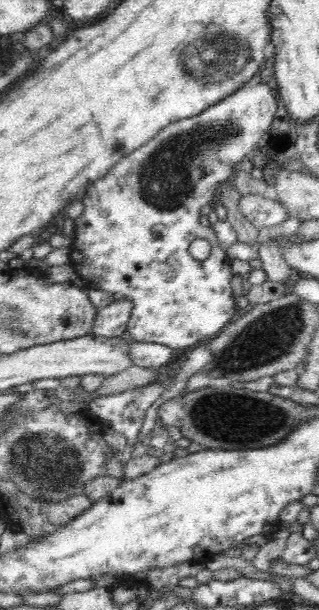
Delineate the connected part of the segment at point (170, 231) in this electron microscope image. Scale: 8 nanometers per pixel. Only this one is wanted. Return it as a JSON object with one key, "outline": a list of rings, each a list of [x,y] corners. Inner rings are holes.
{"outline":[[[253,82],[243,85],[239,90],[232,95],[226,96],[223,100],[217,102],[213,106],[206,108],[191,118],[184,118],[171,122],[161,132],[157,132],[149,142],[142,145],[138,150],[132,151],[129,155],[124,156],[118,160],[105,173],[105,178],[96,180],[87,188],[82,203],[84,204],[84,211],[79,217],[74,219],[73,242],[72,251],[69,264],[72,265],[77,276],[86,284],[86,288],[95,290],[106,290],[114,296],[115,301],[130,300],[133,308],[127,325],[127,330],[132,336],[132,342],[155,342],[156,344],[165,344],[170,346],[172,350],[192,349],[198,345],[208,343],[211,338],[215,337],[225,326],[229,320],[233,318],[237,306],[235,306],[235,299],[233,299],[233,289],[231,289],[231,278],[234,272],[231,268],[231,260],[227,257],[225,249],[221,249],[215,236],[215,231],[212,228],[205,228],[201,225],[201,208],[206,204],[214,205],[217,200],[218,188],[222,182],[231,179],[232,172],[239,166],[240,162],[246,158],[247,155],[253,152],[253,148],[258,148],[259,140],[265,132],[267,132],[272,125],[275,112],[277,112],[277,98],[273,95],[271,88],[267,84],[257,84],[251,86]],[[196,238],[208,240],[211,243],[211,254],[205,260],[195,260],[193,255],[189,252],[191,242]]]}

